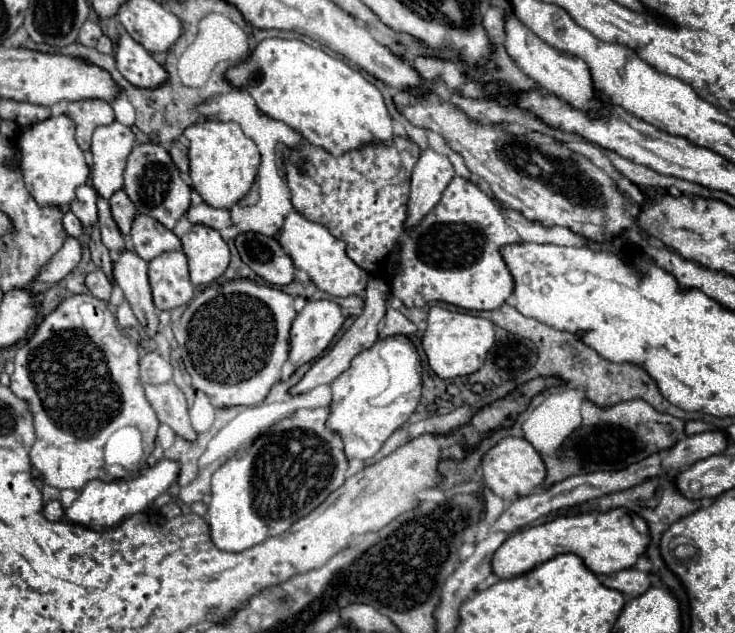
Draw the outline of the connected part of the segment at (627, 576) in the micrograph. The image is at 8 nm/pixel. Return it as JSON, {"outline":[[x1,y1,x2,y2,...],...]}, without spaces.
{"outline":[[622,569,616,573,610,573,604,581,606,587,616,589,628,597,638,597,650,587,648,573,642,573,638,569]]}

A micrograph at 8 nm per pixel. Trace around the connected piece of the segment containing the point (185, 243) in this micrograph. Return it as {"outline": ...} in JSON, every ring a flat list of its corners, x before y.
{"outline":[[192,225,190,231,180,237,180,241,182,241,182,251,188,259,192,285,212,285,226,271,230,263,230,249,216,229,206,225]]}

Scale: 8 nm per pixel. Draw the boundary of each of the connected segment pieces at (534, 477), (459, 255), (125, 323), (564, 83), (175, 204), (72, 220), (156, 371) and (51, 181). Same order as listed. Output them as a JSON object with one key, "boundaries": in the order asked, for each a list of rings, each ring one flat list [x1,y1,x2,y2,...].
{"boundaries":[[[504,437,502,441,498,441,484,455,480,467,482,467,482,477,484,477,486,487,490,487,498,497,506,501,514,501,516,497,524,497,532,493,538,485,542,485,546,477,546,467,542,463,542,457,522,437]],[[394,137,390,145,368,143,360,149,346,151,340,157,334,157,326,149,310,143,292,147,284,155,290,201,300,215,324,225,336,239,342,239,346,243,346,255,368,275,382,279,390,279,394,275,390,291,406,307,424,307,428,301,446,301,470,311,498,309,514,291,514,281,500,255,500,247,506,243,520,243,522,239,504,223,494,199,462,177,454,177,448,183,448,189,442,193,442,201,424,215,416,227,404,227,408,217,406,203,410,195,410,175,418,155,418,145,404,137]],[[126,301,118,307,116,319,118,319,120,327,136,327,138,325,138,319,134,317,134,313,132,313,132,309,130,309,130,305]],[[514,13,506,15,504,31,506,31,504,47,506,47,508,55,528,77,532,77,536,81,538,87,542,87,544,91,554,91,554,95,562,95,562,99,566,99,566,103,574,103,574,107,586,107,586,103,590,103,590,99,594,99,596,93,594,93,594,85,590,83,590,71,588,71,586,63,582,63,582,59,566,55,566,53,550,47,548,43,544,43]],[[144,143,132,149,124,169,124,191,128,193,138,213,154,217,166,229,174,229,176,221,190,207,190,187,180,179,180,173,174,167,168,151,156,143]],[[70,211,64,215,64,229,66,229,66,233,68,233,70,237,80,237,80,235,82,235,82,225,80,225,80,221,76,219,76,215,70,213]],[[156,351,146,353,142,357,142,361,140,361,140,379,142,379,142,383,150,383,150,385,168,383,172,379,172,365,170,365,170,361,166,361]],[[68,115,50,117,42,123,34,123,18,137,18,149,22,153,22,175,26,189,40,207,56,205,64,207,74,201,76,187,88,181,90,169,84,161,84,153,74,141,74,121]]]}

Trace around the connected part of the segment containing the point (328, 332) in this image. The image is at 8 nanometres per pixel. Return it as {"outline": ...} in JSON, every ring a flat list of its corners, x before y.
{"outline":[[328,299,308,301,290,329,290,359,304,365,324,353,340,331,344,317,340,305]]}

